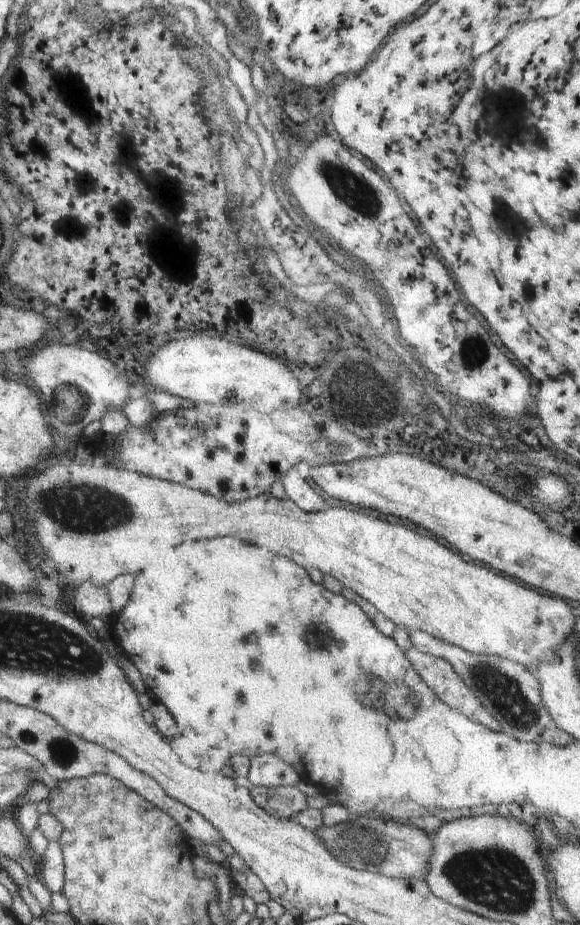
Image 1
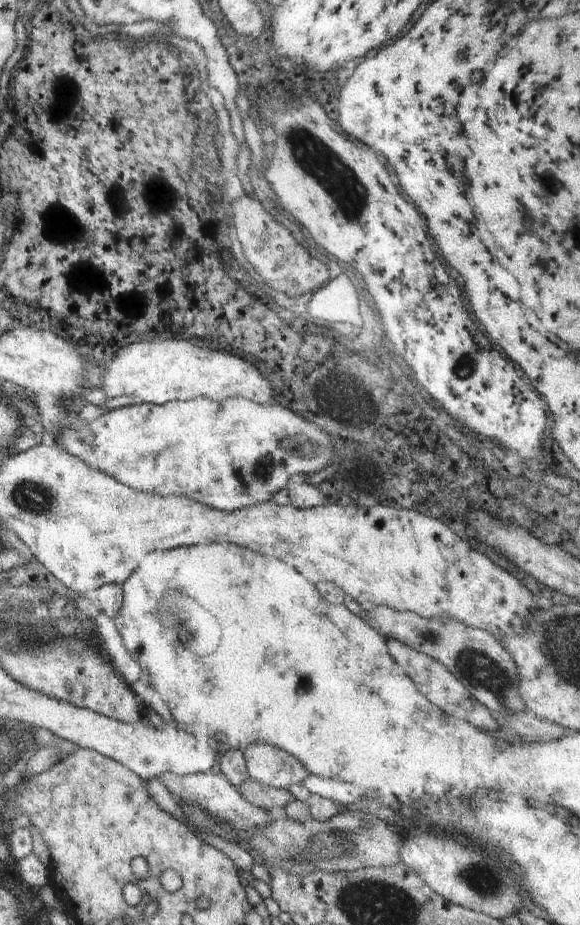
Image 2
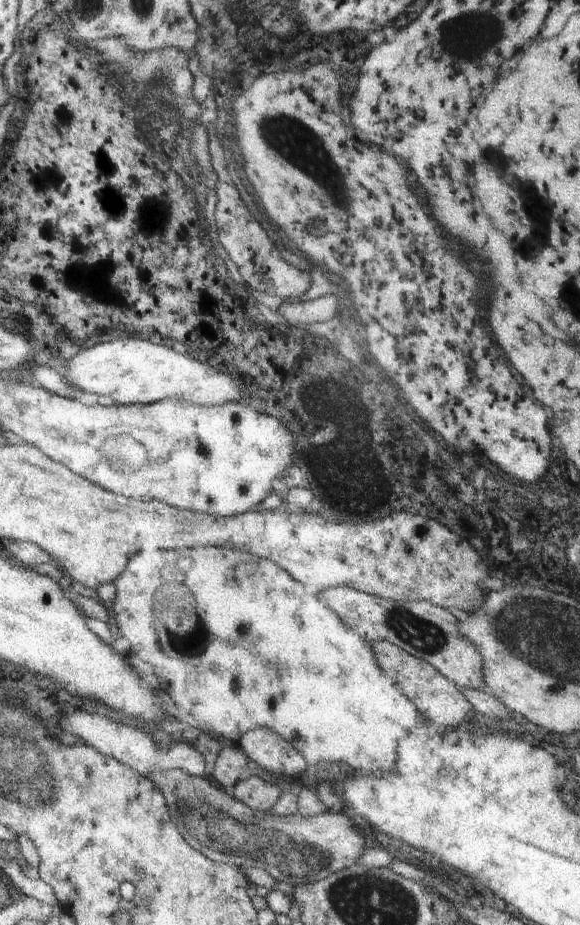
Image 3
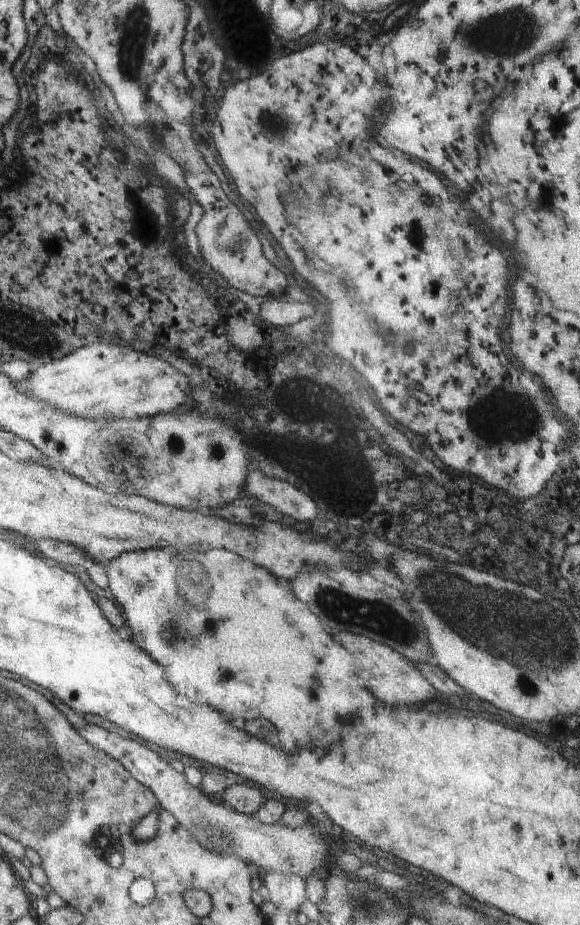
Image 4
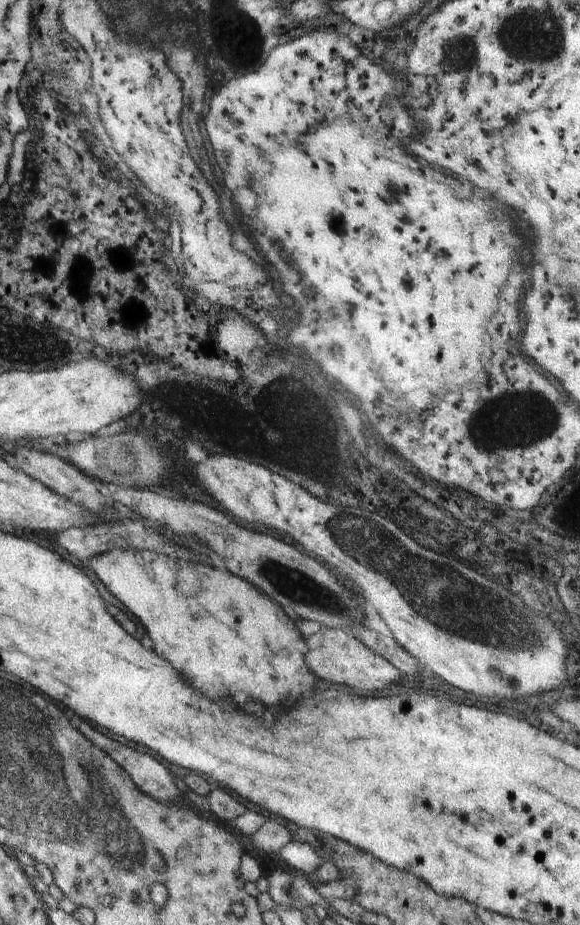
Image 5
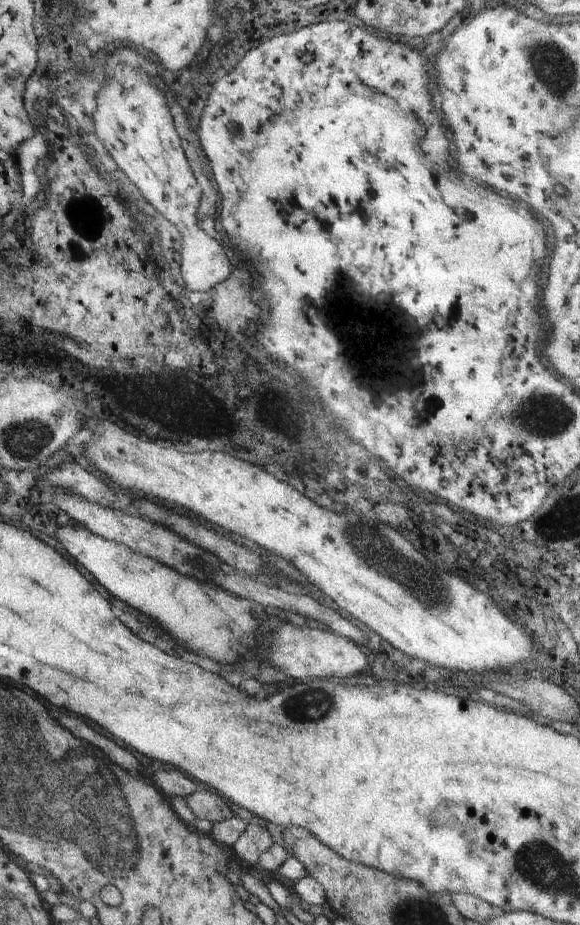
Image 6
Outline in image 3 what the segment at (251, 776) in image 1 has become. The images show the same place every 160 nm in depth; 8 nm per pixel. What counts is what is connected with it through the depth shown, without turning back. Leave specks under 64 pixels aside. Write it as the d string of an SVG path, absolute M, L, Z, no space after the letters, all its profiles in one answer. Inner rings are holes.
M250 730L240 738L240 748L258 768L279 776L300 777L308 768L307 762L284 738L273 730Z

